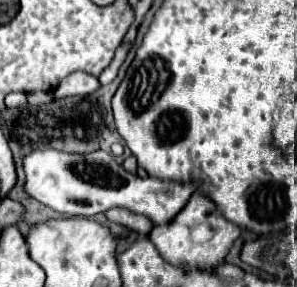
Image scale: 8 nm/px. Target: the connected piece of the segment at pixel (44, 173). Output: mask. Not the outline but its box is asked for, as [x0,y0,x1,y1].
[23,150,193,226]

